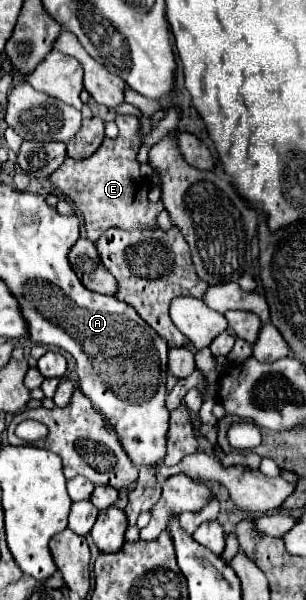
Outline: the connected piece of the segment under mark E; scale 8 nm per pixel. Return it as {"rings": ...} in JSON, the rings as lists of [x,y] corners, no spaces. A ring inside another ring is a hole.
{"rings":[[[116,116],[116,126],[120,130],[116,140],[104,138],[102,146],[94,152],[94,156],[86,158],[86,160],[70,160],[66,158],[62,162],[62,166],[50,176],[50,180],[54,182],[54,186],[60,190],[60,194],[64,198],[68,198],[84,216],[84,226],[86,226],[86,236],[96,242],[100,238],[102,232],[106,232],[112,226],[124,228],[124,230],[134,230],[134,228],[152,228],[156,226],[156,216],[162,210],[162,204],[150,204],[146,194],[148,194],[148,180],[140,174],[140,164],[136,162],[136,154],[140,148],[140,126],[138,126],[138,118],[136,116]]]}

